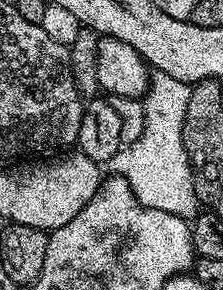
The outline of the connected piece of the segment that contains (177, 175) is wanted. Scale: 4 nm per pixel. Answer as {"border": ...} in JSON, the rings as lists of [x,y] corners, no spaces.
{"border":[[[153,73],[148,80],[148,93],[142,99],[146,128],[134,144],[121,146],[110,163],[111,173],[130,184],[140,205],[189,220],[196,217],[202,206],[196,195],[192,165],[182,140],[182,124],[186,120],[186,104],[190,104],[191,91],[189,83],[174,80],[174,76]]]}

